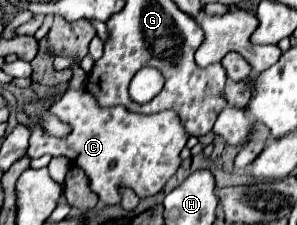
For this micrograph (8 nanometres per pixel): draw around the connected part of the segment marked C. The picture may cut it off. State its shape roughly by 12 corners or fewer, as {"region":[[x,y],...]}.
{"region":[[68,88],[28,156],[68,158],[102,204],[158,194],[190,138],[174,110]]}

